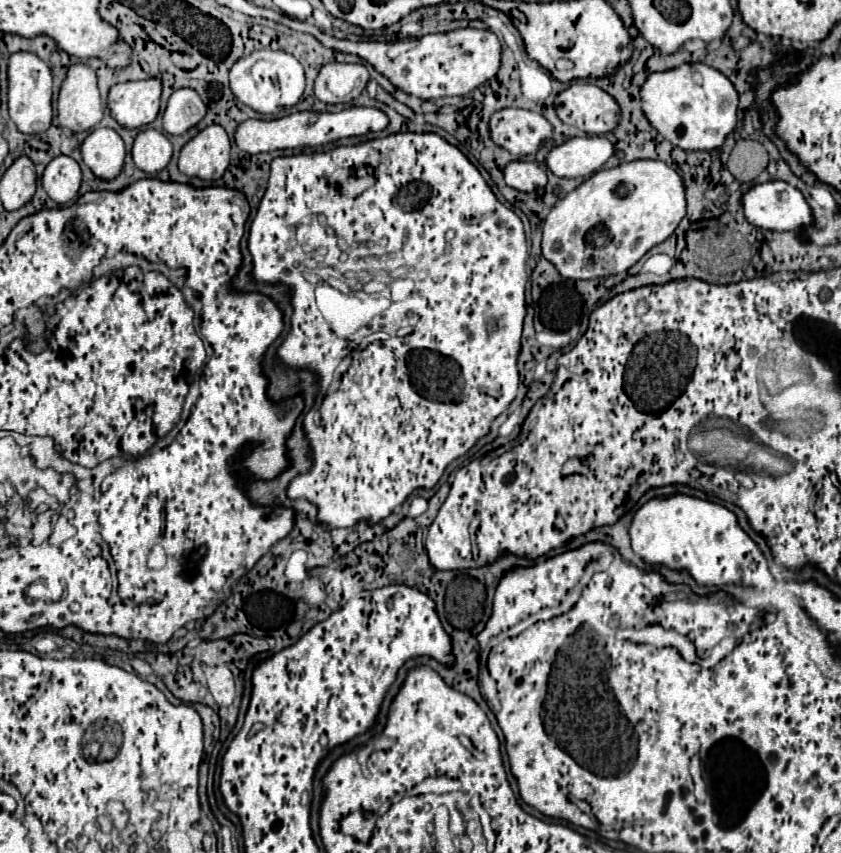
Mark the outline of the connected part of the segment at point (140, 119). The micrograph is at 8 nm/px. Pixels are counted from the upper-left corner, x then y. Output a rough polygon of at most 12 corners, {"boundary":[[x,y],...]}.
{"boundary":[[161,80],[115,84],[107,106],[123,128],[159,114]]}

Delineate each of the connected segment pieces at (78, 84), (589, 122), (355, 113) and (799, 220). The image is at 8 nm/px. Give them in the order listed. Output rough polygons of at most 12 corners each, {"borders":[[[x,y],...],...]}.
{"borders":[[[73,64],[59,92],[59,126],[87,132],[103,118],[97,76]],[[589,82],[555,98],[565,124],[607,134],[621,118],[615,98]],[[377,108],[297,112],[245,120],[235,142],[247,154],[319,146],[381,132]],[[787,182],[743,196],[751,224],[791,232],[815,224],[805,196]]]}

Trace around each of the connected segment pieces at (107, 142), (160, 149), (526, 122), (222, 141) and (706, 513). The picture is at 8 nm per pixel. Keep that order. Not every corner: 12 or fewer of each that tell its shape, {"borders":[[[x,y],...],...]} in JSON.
{"borders":[[[111,128],[93,130],[83,162],[101,180],[123,170],[125,144]],[[147,128],[135,138],[133,160],[139,170],[167,168],[173,146]],[[505,108],[491,118],[493,142],[517,156],[551,140],[551,122]],[[213,124],[189,140],[179,170],[219,180],[229,166],[229,136]],[[649,500],[631,546],[699,586],[775,582],[721,504]]]}

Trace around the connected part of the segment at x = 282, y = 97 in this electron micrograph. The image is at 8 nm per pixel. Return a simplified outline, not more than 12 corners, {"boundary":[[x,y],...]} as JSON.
{"boundary":[[259,50],[231,68],[235,98],[259,114],[295,106],[305,70],[283,50]]}

